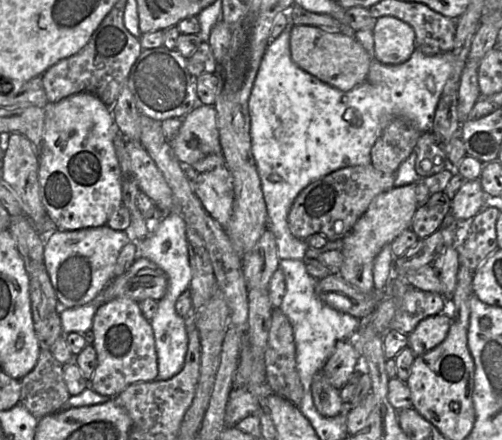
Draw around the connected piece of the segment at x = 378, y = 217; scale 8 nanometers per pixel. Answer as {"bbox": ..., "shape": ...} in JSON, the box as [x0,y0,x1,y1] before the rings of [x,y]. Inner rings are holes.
{"bbox":[338,184,417,292],"shape":[[[416,184],[393,187],[376,196],[352,230],[342,238],[343,263],[338,273],[359,291],[373,292],[375,289],[373,266],[376,256],[383,247],[391,244],[401,232],[411,228],[417,208]]]}

